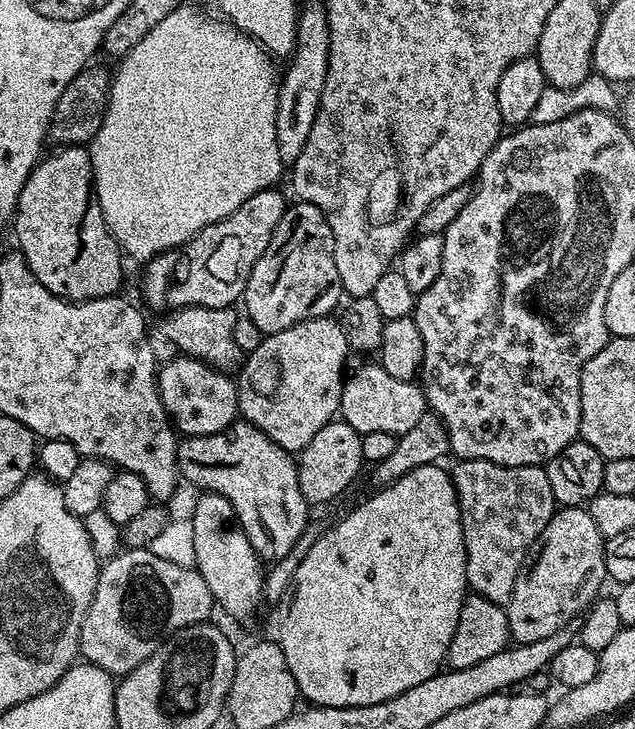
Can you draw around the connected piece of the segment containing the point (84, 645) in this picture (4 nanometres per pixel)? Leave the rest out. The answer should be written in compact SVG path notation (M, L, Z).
M148 548L120 550L112 559L103 561L90 610L86 610L86 618L82 622L80 656L87 663L106 670L112 677L123 678L142 666L142 662L157 652L169 636L195 624L205 623L211 617L208 615L212 608L214 601L210 586L206 586L202 574L195 567L175 565L150 552Z

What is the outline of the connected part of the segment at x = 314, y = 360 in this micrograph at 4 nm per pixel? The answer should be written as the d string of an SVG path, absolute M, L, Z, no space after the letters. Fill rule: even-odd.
M331 315L298 322L286 330L269 332L255 349L247 353L239 369L237 402L239 415L269 436L282 450L298 454L339 413L340 399L346 379L344 363L350 357L346 334L342 334L339 319Z

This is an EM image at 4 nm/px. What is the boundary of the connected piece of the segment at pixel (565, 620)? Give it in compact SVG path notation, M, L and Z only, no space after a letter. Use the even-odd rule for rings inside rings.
M581 505L557 509L505 607L509 637L516 644L529 644L569 627L597 599L597 592L608 576L606 560L605 537L588 510Z

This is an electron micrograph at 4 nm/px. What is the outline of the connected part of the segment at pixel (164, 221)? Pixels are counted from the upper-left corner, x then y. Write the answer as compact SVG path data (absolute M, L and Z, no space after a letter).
M177 6L134 50L130 50L119 61L120 69L112 76L112 86L108 89L108 108L98 134L92 139L92 182L96 197L104 215L110 234L116 239L125 257L133 256L139 262L147 262L160 252L180 248L190 238L194 238L206 226L234 214L254 194L279 185L280 175L285 175L286 165L278 154L278 134L276 133L276 111L278 110L278 72L272 69L273 57L264 51L257 40L244 32L239 32L231 24L215 15L195 12L192 8Z

